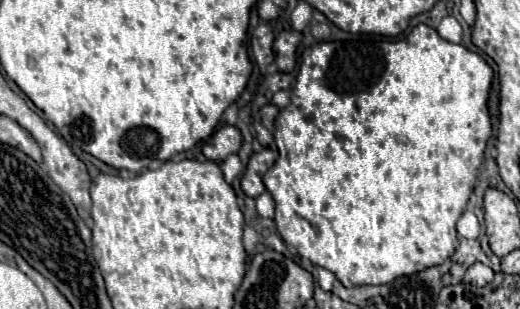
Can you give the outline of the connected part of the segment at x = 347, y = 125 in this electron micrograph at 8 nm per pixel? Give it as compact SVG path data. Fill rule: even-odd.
M419 24L415 26L411 32L409 32L409 40L407 38L399 38L399 40L391 40L391 38L379 38L377 34L361 34L353 40L347 40L347 42L319 42L311 48L307 48L303 52L303 62L299 66L299 74L297 74L297 82L295 82L295 88L293 88L293 94L291 94L291 104L287 106L287 110L283 108L275 120L274 129L274 141L279 152L279 157L275 164L269 168L269 172L265 172L265 188L271 192L273 200L275 200L275 222L277 222L277 228L279 228L279 234L281 238L295 246L297 252L303 256L303 258L309 258L313 264L317 266L323 266L327 270L331 270L339 282L343 286L361 286L361 284L385 284L385 282L391 282L399 276L409 276L409 274L415 274L415 272L421 272L425 268L431 268L431 266L437 266L437 264L443 264L458 246L457 230L455 230L455 224L457 224L457 218L465 212L467 208L467 202L469 202L469 196L473 192L473 186L475 186L475 178L477 178L477 170L483 162L483 152L485 152L485 146L487 146L487 140L491 138L491 116L489 116L489 108L487 108L487 102L489 102L489 90L491 90L491 82L493 82L493 68L485 62L485 58L481 58L479 54L467 50L465 46L461 44L453 44L453 42L447 42L443 40L435 28L427 26L427 24Z

